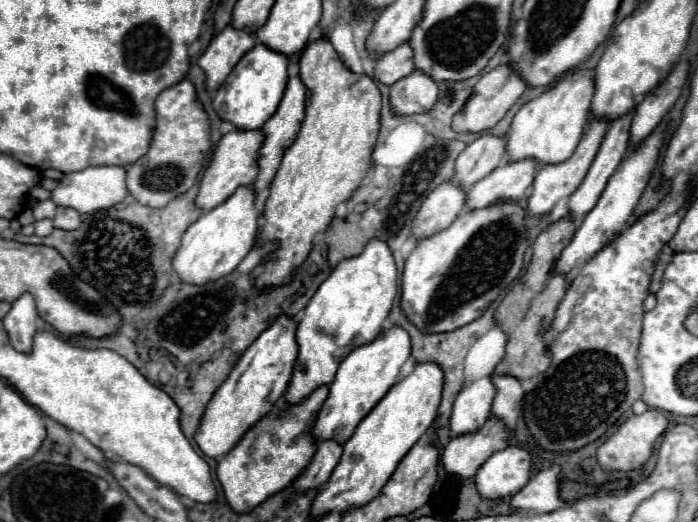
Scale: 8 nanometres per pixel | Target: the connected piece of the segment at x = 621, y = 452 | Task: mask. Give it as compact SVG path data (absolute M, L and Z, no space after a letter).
M648 409L642 415L632 415L628 421L624 421L616 433L612 437L608 437L596 451L598 463L602 465L602 469L616 469L616 471L630 471L630 469L638 469L640 465L644 465L652 453L652 445L656 443L656 439L666 431L668 427L668 419L664 417L664 413L660 413L658 409Z

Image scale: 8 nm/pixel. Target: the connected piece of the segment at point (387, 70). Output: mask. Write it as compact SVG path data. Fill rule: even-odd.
M402 43L394 51L388 51L376 61L374 75L378 81L392 85L398 79L410 75L412 71L414 71L414 51L410 51L410 43Z

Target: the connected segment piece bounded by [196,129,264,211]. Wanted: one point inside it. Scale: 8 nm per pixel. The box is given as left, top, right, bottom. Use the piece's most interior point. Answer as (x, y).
(235, 162)

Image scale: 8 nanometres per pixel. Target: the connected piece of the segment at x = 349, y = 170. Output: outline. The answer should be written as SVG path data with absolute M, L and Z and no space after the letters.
M326 37L308 43L306 49L300 53L300 77L308 89L306 119L302 121L296 141L284 153L280 169L270 187L270 197L264 205L266 225L260 235L274 239L278 247L264 259L268 263L268 269L256 277L256 285L260 287L286 285L292 281L296 269L312 249L314 235L330 225L336 207L352 197L354 189L362 183L364 175L368 173L368 167L372 163L372 149L376 145L380 129L382 95L378 91L378 85L372 77L350 71Z

